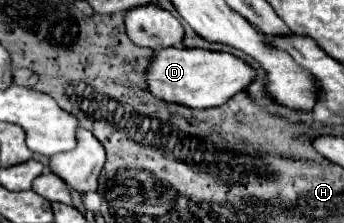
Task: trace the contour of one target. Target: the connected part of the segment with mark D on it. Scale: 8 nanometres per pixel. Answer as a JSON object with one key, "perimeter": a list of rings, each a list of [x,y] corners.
{"perimeter":[[[163,48],[155,54],[147,72],[147,88],[165,102],[177,102],[191,108],[211,108],[229,102],[235,94],[243,92],[257,72],[229,52],[211,52],[203,48]]]}

